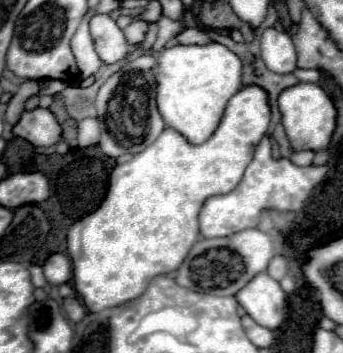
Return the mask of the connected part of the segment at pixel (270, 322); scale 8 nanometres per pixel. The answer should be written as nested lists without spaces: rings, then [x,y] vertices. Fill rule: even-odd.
[[[266,272],[252,278],[252,282],[236,294],[236,300],[252,320],[268,330],[276,330],[280,328],[280,322],[284,322],[286,294]]]

